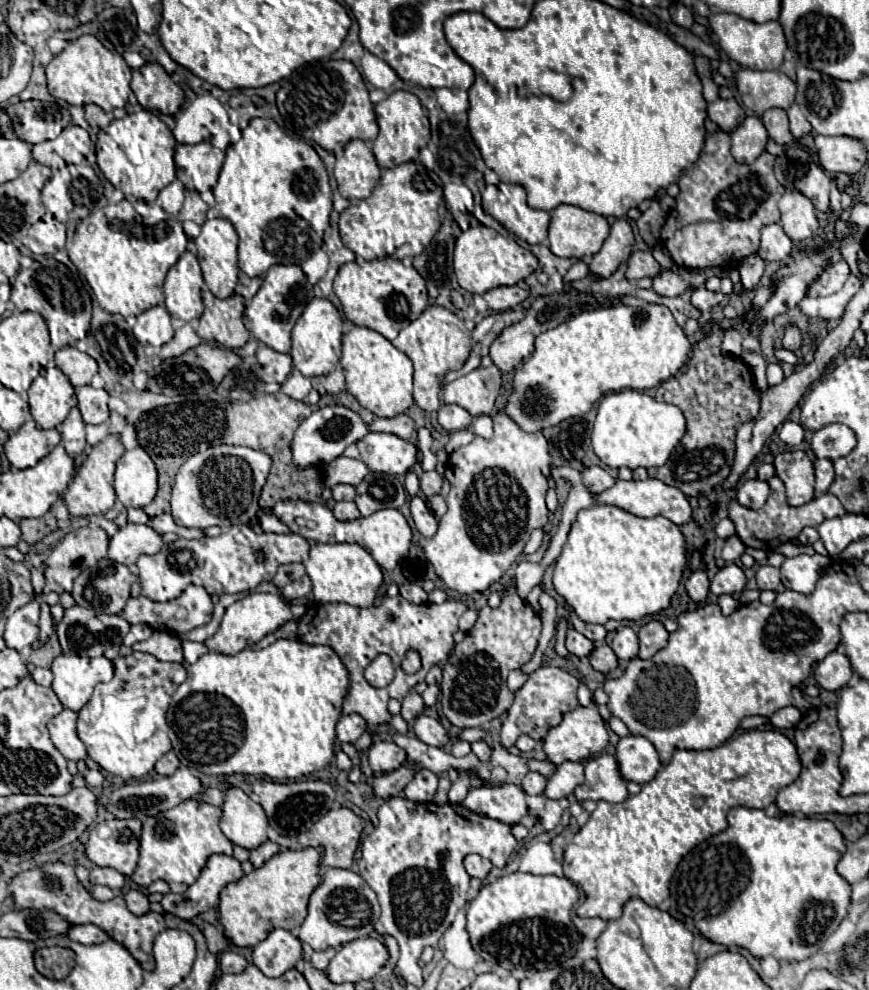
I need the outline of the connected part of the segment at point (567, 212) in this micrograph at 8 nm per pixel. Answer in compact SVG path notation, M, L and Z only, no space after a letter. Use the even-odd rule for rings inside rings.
M558 205L550 211L550 251L558 257L596 255L610 233L610 225L602 215L584 211L576 205Z

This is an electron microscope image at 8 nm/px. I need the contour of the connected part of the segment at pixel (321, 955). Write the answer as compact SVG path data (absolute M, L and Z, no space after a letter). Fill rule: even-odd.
M326 949L326 951L314 951L312 955L310 955L310 961L312 961L312 965L316 965L318 969L326 969L328 967L328 961L332 959L332 955L334 955L334 951L330 953L330 949Z

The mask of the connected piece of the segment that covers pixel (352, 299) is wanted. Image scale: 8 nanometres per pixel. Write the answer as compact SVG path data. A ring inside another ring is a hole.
M390 257L380 261L356 259L342 265L334 279L334 293L340 299L348 321L378 331L388 341L392 341L406 323L420 317L428 305L428 291L420 273L414 267L406 267L402 261Z

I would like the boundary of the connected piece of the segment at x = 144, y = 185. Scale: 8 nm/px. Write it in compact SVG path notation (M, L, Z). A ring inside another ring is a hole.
M138 111L126 115L124 119L114 119L108 127L104 127L98 133L96 157L100 171L116 189L122 189L126 195L136 199L142 197L144 201L152 203L158 197L160 189L164 189L176 179L174 147L176 147L176 139L172 131L166 127L166 123L162 123L152 111Z

